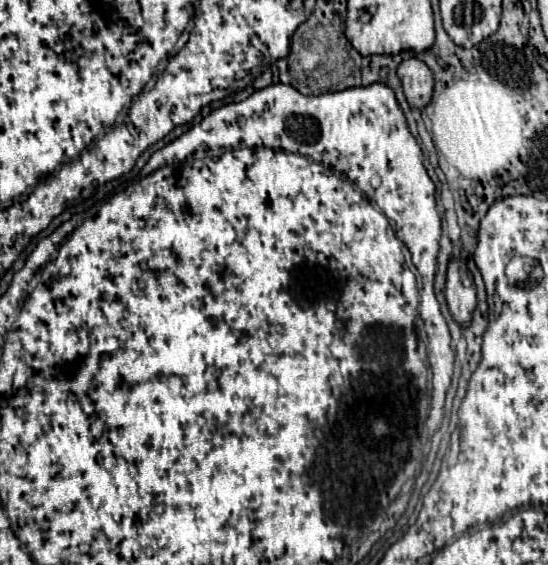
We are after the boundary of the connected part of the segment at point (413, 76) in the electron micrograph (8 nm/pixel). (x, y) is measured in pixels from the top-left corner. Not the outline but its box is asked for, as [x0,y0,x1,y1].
[398,56,434,108]

